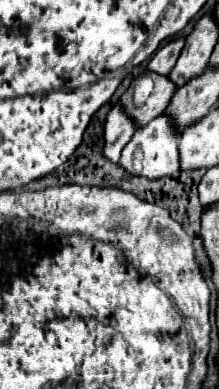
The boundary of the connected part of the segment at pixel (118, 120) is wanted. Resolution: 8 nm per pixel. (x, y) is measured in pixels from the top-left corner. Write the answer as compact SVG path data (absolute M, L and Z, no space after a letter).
M117 102L111 108L111 112L107 114L107 122L105 122L105 148L103 148L103 152L111 162L119 162L121 150L131 140L135 130L137 130L137 124L133 122L131 116L125 114L123 104Z

